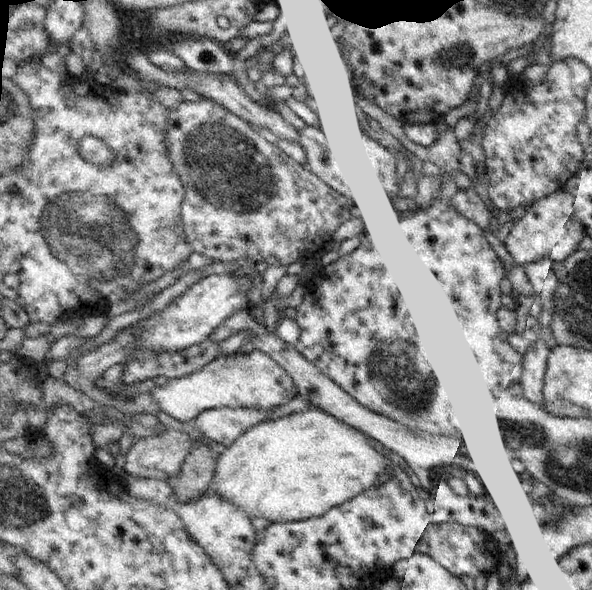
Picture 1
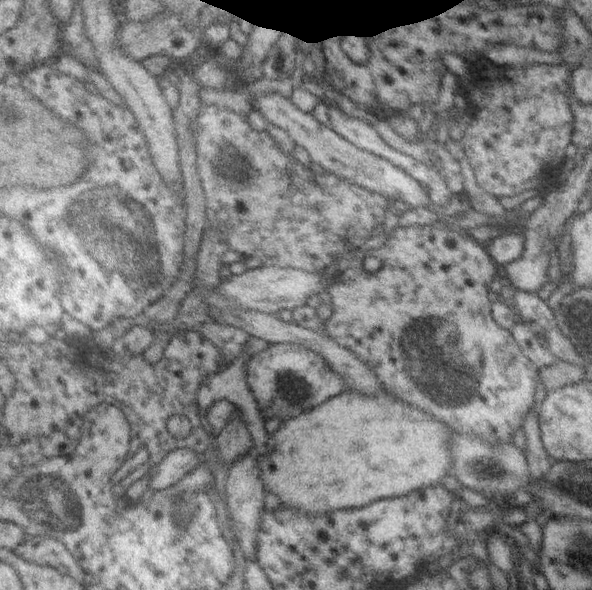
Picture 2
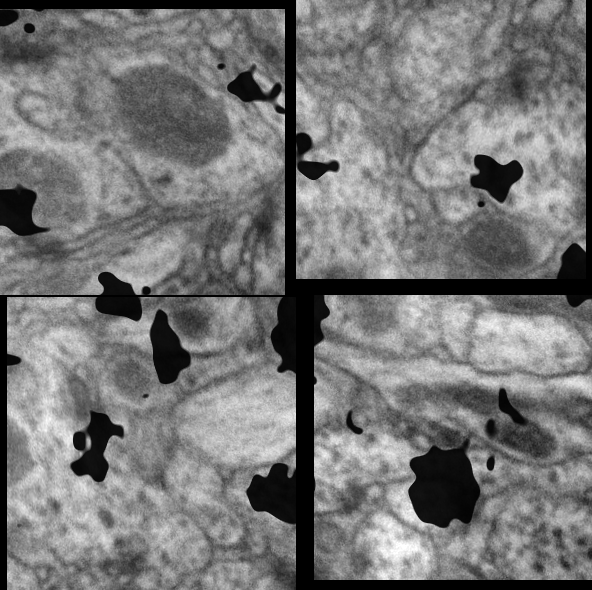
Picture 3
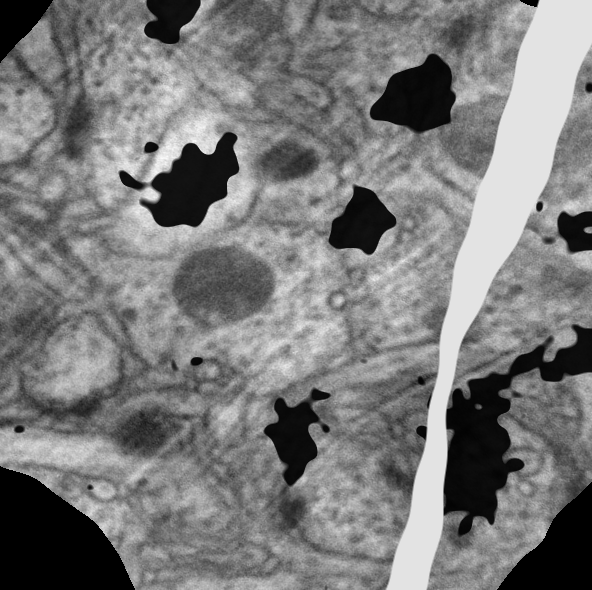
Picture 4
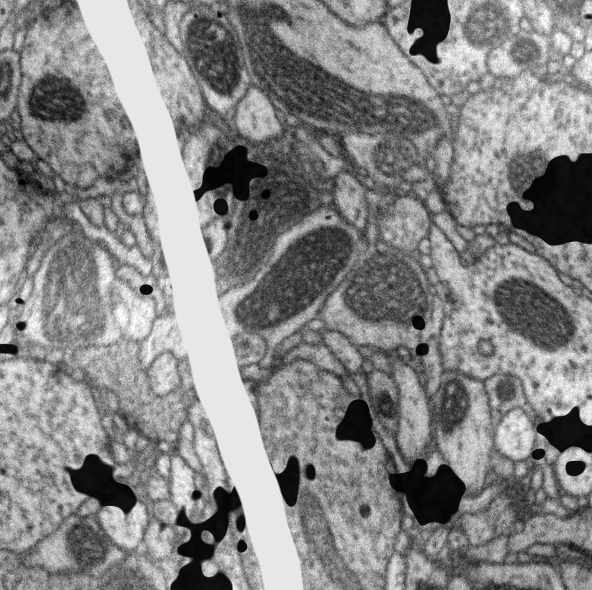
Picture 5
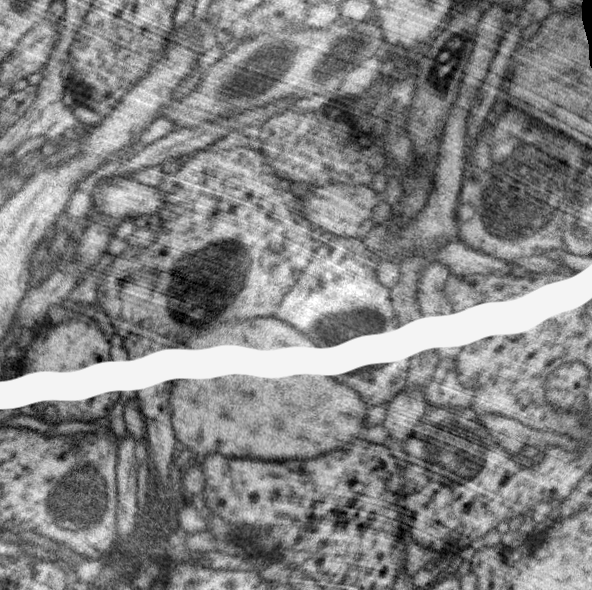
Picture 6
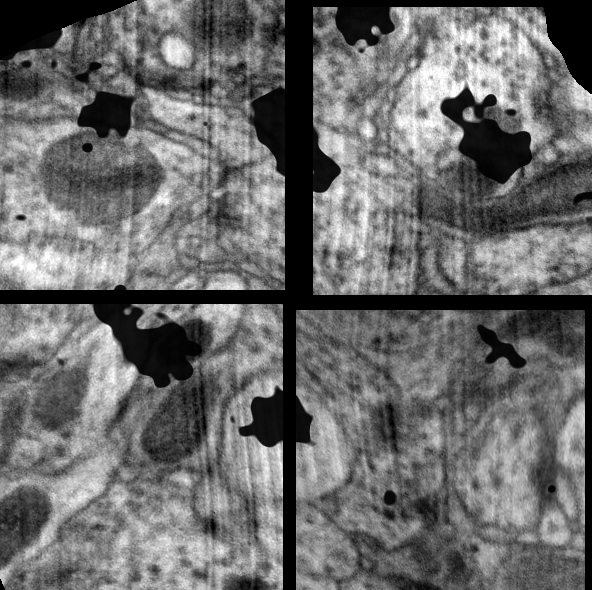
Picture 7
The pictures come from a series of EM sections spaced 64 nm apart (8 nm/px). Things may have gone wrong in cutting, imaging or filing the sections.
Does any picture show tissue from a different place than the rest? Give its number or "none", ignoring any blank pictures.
5

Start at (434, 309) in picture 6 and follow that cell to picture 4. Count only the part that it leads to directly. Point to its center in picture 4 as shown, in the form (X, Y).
(369, 152)

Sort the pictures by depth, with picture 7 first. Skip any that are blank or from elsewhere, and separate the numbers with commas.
7, 3, 1, 2, 4, 6

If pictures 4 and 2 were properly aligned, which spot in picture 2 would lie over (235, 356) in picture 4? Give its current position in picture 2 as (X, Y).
(476, 301)

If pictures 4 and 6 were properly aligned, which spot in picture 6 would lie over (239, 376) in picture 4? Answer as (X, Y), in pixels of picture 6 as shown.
(157, 208)

